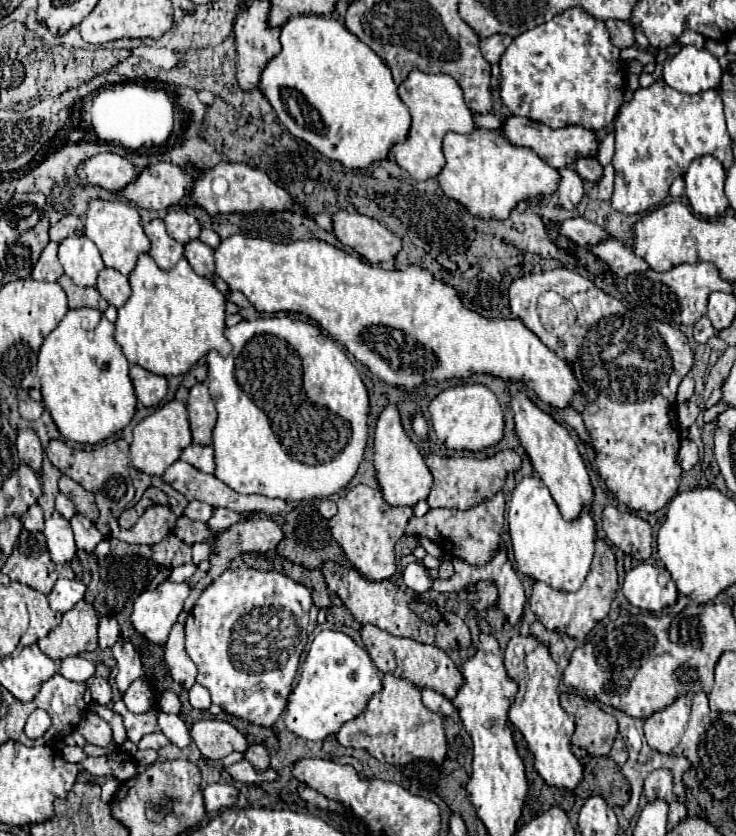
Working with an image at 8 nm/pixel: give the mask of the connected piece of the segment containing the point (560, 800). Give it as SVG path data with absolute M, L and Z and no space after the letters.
M514 730L514 742L516 742L518 754L522 756L524 766L526 766L526 778L528 778L526 806L528 806L530 814L536 818L536 816L540 816L542 812L546 812L552 804L558 804L558 806L562 806L566 812L570 812L570 808L574 806L575 795L566 790L552 788L552 786L548 786L548 784L542 780L542 776L540 776L540 774L536 772L536 768L534 768L534 756L532 756L532 752L528 750L526 740L524 740L524 736L522 736L518 730Z

